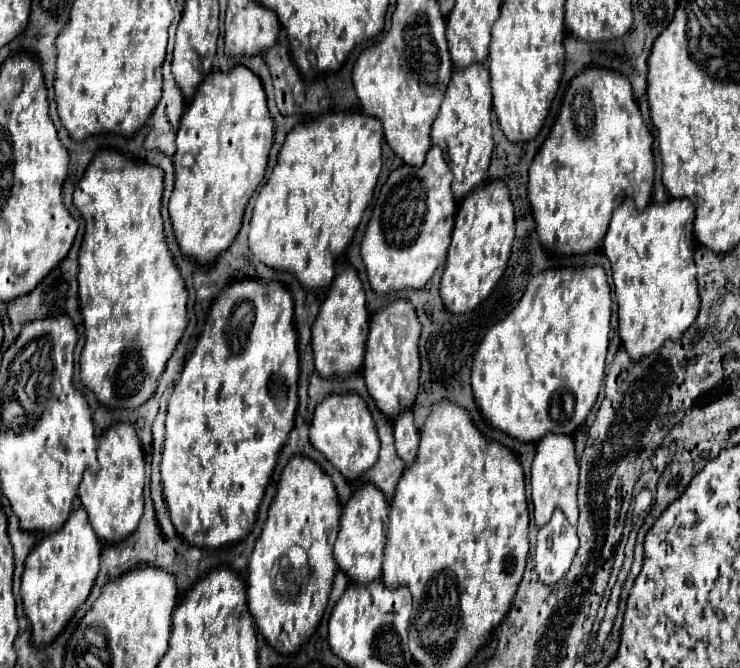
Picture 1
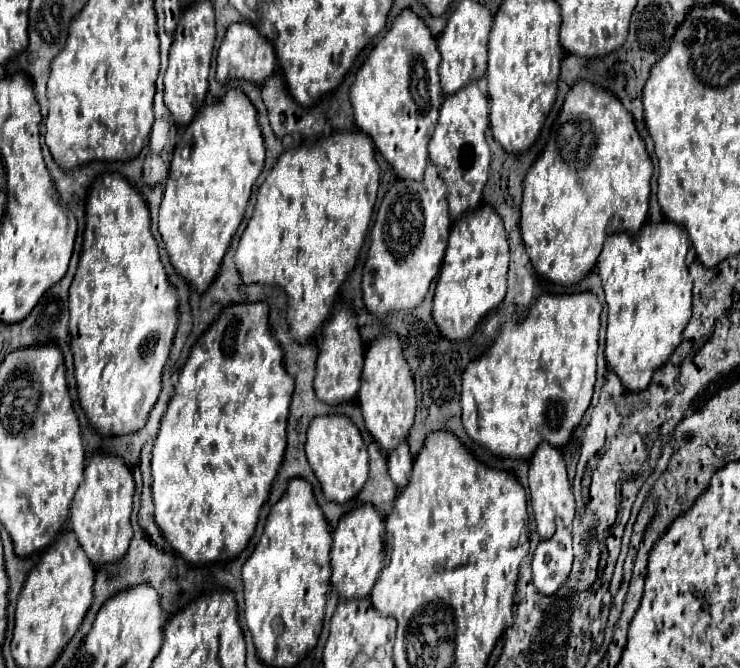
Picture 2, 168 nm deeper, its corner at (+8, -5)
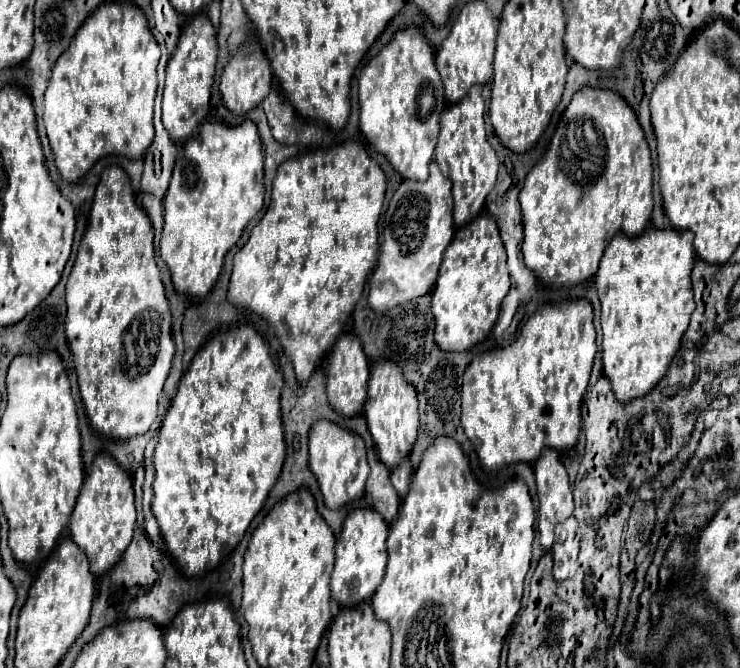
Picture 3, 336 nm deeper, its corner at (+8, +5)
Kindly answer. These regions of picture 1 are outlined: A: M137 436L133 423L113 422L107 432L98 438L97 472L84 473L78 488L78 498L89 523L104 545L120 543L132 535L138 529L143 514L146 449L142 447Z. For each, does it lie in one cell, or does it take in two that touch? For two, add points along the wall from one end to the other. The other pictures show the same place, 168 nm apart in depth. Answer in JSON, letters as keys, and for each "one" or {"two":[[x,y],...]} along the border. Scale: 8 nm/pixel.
{"A":"one"}

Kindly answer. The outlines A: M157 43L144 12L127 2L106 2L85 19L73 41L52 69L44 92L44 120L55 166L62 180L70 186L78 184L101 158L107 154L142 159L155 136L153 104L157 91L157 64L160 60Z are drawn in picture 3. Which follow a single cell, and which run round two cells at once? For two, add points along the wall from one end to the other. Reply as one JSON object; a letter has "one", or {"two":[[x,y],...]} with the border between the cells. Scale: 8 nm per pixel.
{"A":"one"}

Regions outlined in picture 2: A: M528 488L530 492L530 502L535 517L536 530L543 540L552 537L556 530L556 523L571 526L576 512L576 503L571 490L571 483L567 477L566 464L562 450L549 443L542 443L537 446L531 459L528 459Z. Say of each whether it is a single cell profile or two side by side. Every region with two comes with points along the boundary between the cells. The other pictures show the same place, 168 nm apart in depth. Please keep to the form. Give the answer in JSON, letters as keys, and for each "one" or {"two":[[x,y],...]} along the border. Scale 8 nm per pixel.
{"A":"one"}

